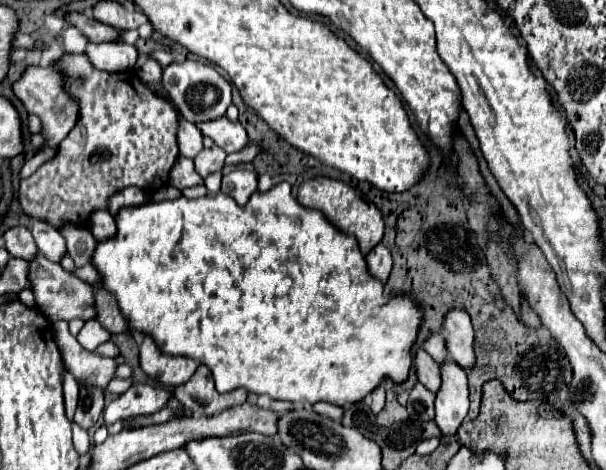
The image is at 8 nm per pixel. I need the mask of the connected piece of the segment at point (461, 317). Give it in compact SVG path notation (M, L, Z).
M450 309L444 315L442 331L446 333L446 351L460 367L472 367L472 323L464 309Z

